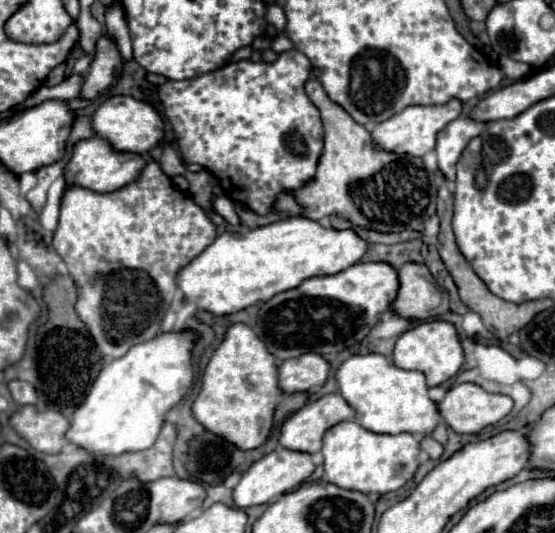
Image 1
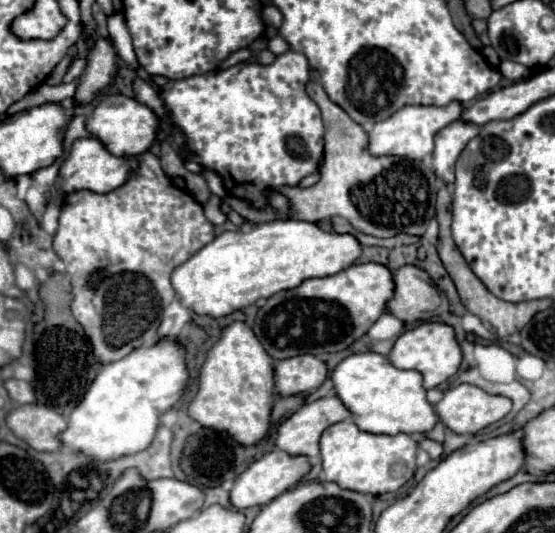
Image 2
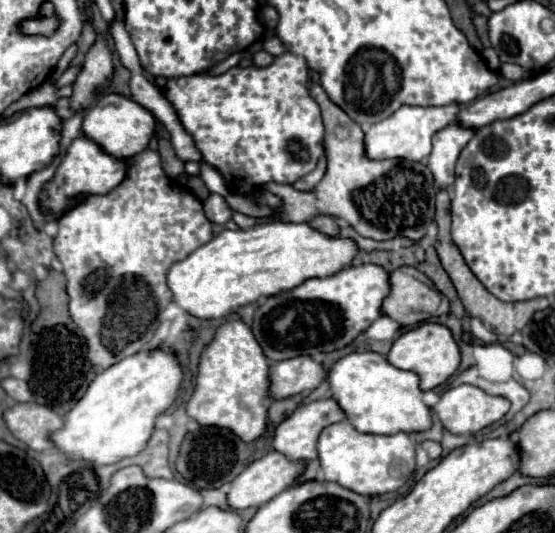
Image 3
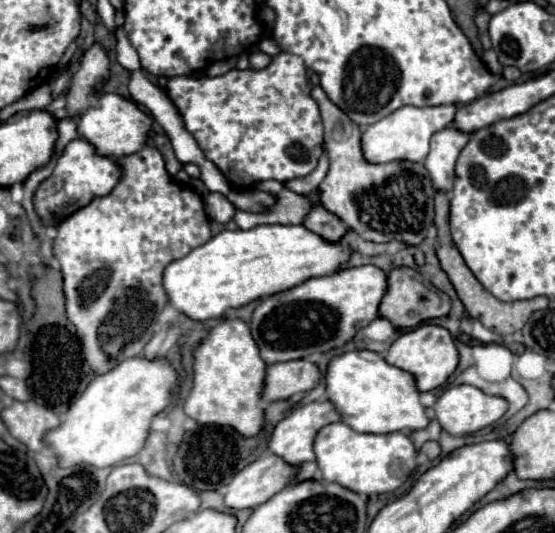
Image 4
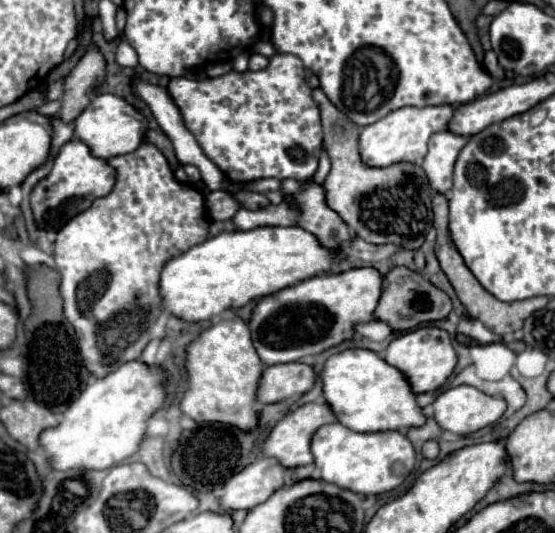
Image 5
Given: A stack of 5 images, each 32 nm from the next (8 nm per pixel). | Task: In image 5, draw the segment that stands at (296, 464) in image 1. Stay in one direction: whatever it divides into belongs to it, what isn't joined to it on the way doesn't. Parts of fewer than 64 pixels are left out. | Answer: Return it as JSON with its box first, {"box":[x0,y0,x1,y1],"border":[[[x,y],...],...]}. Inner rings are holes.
{"box":[220,458,286,510],"border":[[[272,458],[252,462],[248,468],[244,468],[244,472],[238,472],[226,482],[224,494],[220,496],[220,508],[250,510],[256,504],[262,504],[284,484],[284,472],[286,470],[278,464],[278,460]]]}

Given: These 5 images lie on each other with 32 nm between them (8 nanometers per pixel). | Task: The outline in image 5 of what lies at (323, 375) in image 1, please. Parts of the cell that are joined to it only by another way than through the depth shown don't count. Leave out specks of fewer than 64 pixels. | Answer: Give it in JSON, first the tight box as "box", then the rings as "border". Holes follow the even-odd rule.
{"box":[256,362,316,404],"border":[[[292,362],[292,364],[274,364],[262,370],[256,400],[260,404],[274,404],[290,400],[296,394],[304,394],[314,386],[316,374],[312,366]]]}

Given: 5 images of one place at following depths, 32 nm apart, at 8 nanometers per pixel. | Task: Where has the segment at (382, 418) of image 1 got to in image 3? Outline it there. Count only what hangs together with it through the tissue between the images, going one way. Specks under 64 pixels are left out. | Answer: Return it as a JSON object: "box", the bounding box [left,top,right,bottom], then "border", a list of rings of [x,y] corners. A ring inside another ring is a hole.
{"box":[328,352,432,434],"border":[[[350,352],[336,360],[328,370],[328,384],[332,400],[338,402],[346,420],[358,430],[368,434],[396,434],[396,432],[422,432],[432,426],[430,408],[422,402],[420,380],[414,372],[392,366],[382,354],[376,352]]]}

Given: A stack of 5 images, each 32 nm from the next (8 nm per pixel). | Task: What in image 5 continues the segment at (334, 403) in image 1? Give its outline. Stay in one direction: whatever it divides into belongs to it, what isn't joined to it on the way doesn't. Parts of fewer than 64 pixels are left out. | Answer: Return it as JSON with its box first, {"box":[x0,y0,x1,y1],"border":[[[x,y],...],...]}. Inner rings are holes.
{"box":[262,404,336,470],"border":[[[304,404],[292,412],[288,412],[274,428],[272,432],[268,434],[268,438],[264,440],[262,444],[262,456],[268,456],[268,458],[274,458],[280,462],[282,468],[288,468],[288,470],[294,470],[294,468],[300,468],[300,466],[306,466],[306,464],[312,464],[312,452],[310,452],[310,438],[312,434],[324,426],[324,424],[330,424],[334,422],[336,416],[334,412],[328,408],[328,404]]]}

